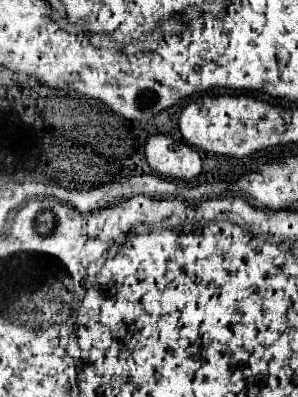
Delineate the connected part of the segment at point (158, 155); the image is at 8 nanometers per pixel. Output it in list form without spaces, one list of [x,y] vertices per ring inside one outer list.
[[[162,133],[150,135],[146,139],[144,153],[150,167],[158,175],[168,179],[194,179],[202,171],[202,161],[198,151]]]

